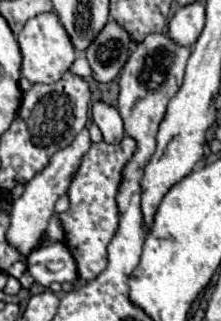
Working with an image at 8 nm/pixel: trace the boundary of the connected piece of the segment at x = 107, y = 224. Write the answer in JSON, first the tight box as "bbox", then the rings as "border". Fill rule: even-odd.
{"bbox":[55,136,137,280],"border":[[[123,136],[119,144],[107,144],[105,140],[91,144],[69,184],[69,210],[55,214],[61,220],[65,244],[77,262],[77,274],[83,280],[95,280],[107,268],[107,246],[119,228],[117,194],[123,182],[123,168],[135,152],[137,142],[131,136]]]}

